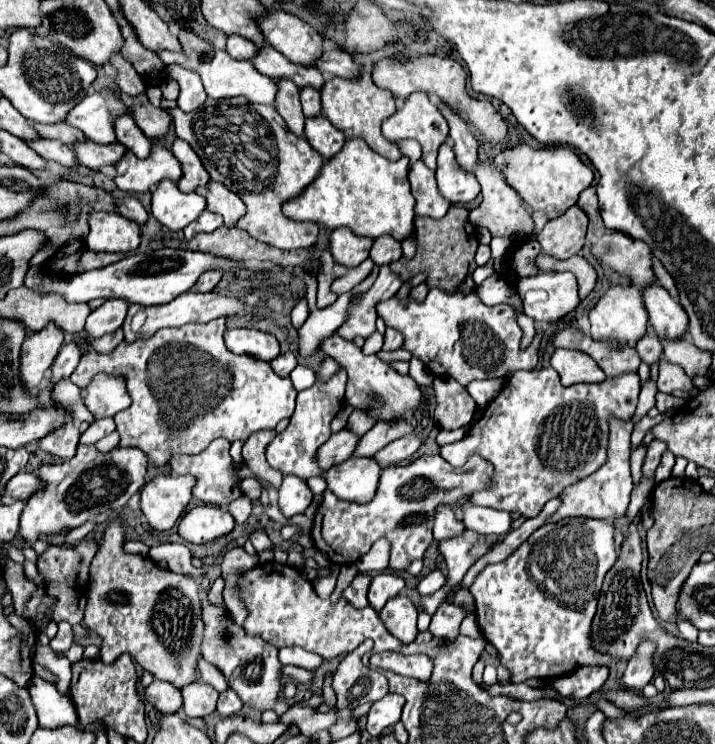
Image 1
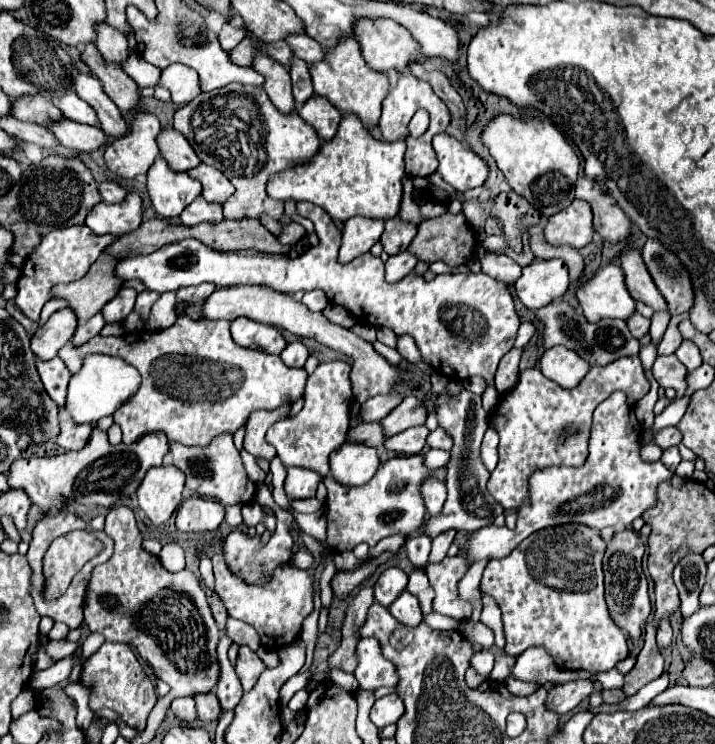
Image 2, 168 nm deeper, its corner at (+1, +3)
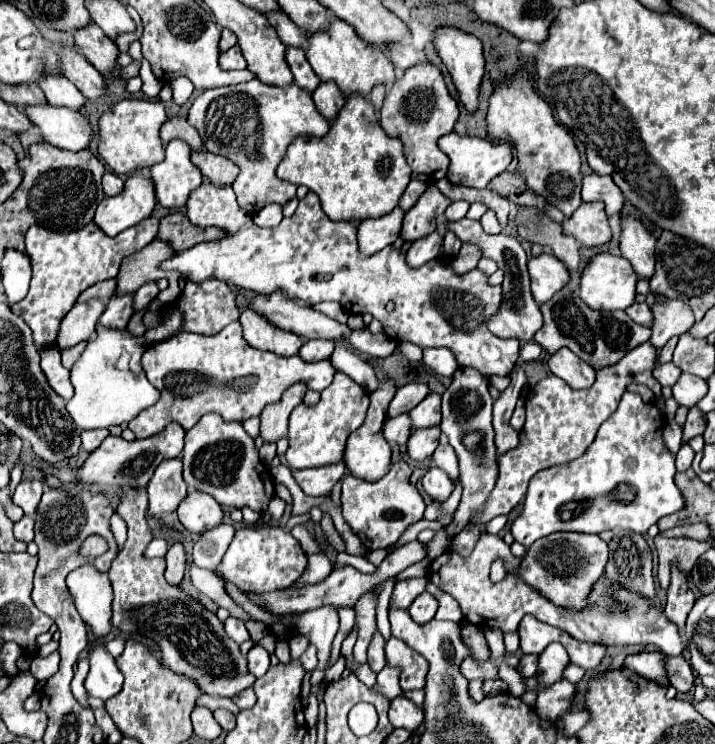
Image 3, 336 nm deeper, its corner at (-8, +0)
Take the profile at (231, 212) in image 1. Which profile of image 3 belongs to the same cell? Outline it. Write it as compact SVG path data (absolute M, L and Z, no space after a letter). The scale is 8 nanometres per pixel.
M191 151L191 161L213 185L219 187L233 185L239 175L239 167L235 167L235 163L221 155L211 155L209 151Z

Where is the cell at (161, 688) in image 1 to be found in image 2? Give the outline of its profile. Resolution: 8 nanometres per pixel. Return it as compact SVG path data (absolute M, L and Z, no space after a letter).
M176 698L170 706L170 710L176 714L176 718L180 718L182 722L194 722L198 718L196 714L196 704L194 698Z

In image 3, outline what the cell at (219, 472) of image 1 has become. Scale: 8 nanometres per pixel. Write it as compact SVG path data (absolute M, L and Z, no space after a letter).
M213 413L203 415L185 435L183 479L189 487L213 495L223 507L251 507L263 513L271 499L265 493L265 483L269 481L267 467L259 461L253 439L245 433L241 423L227 423Z

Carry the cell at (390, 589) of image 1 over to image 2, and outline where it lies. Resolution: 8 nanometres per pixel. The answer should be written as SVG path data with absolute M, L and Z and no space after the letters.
M394 566L384 570L374 586L376 602L380 602L382 606L390 606L406 590L406 584L408 584L408 574L402 572L400 568Z

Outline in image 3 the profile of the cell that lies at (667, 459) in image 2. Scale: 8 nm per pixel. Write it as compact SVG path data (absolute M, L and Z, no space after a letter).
M685 443L685 445L681 445L681 449L679 449L677 457L675 457L675 467L677 467L677 471L687 471L687 469L691 467L693 457L695 457L693 449L691 449L687 443Z

